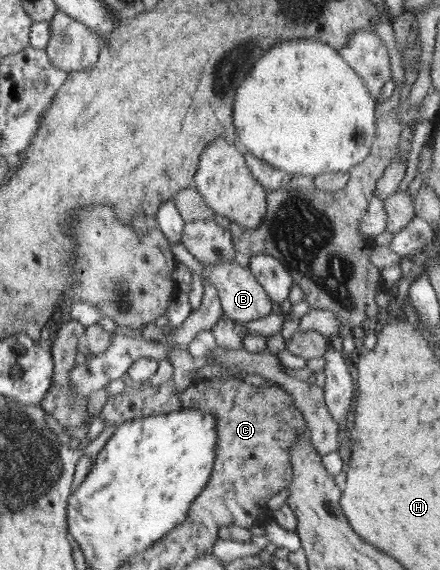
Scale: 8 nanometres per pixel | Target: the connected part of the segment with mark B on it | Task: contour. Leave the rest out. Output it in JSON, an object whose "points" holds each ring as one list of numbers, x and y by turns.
{"points":[[235,261,217,262,216,264,202,263,205,267,202,270,202,279,204,283,210,283,215,286,219,292,223,314,229,316,233,321,243,323,264,318,272,313,272,300,251,270,242,267]]}

